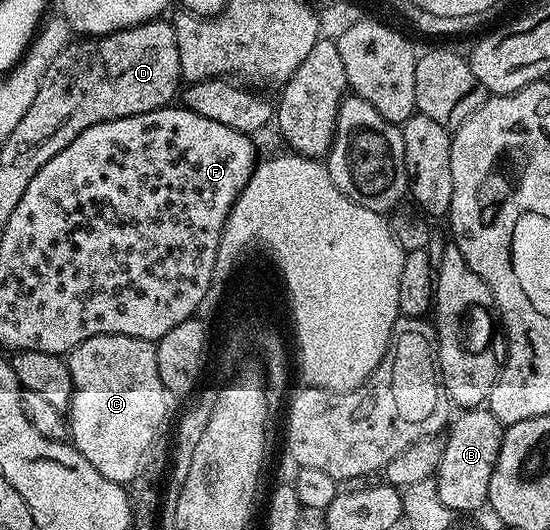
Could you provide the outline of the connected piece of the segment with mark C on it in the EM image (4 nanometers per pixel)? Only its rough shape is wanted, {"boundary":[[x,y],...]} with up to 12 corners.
{"boundary":[[103,334],[67,363],[71,443],[128,485],[161,436],[156,343]]}

